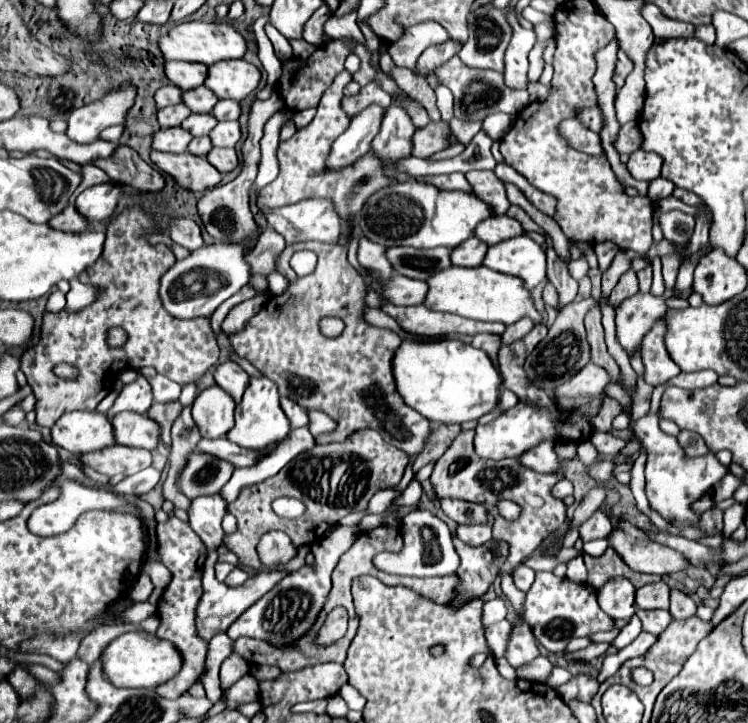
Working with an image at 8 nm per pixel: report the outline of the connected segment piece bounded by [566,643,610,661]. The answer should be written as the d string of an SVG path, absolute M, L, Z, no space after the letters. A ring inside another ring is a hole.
M592 643L588 645L586 649L580 649L580 651L574 651L574 653L566 653L568 659L584 659L584 661L592 661L596 657L602 657L606 655L610 643Z

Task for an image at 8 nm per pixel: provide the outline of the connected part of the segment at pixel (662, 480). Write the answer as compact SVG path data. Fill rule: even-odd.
M659 413L653 414L652 417L640 417L636 421L632 421L632 425L628 429L612 429L610 432L615 437L632 441L638 439L644 449L646 449L646 497L650 503L650 509L656 511L664 521L672 523L674 527L678 527L680 537L690 539L690 541L700 541L704 537L708 537L702 529L698 529L700 523L700 513L696 513L692 509L692 505L702 499L726 473L728 469L716 459L714 453L702 455L698 459L688 459L688 455L684 455L684 449L680 447L676 437L666 435L659 427Z

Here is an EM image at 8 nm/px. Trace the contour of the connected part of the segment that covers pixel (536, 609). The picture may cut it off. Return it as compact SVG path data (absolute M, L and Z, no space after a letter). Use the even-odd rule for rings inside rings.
M550 571L536 573L536 581L526 593L526 615L524 619L532 625L532 633L540 645L548 651L564 651L574 637L588 637L598 631L612 629L612 617L608 617L598 601L592 585L578 585L566 577L556 577Z

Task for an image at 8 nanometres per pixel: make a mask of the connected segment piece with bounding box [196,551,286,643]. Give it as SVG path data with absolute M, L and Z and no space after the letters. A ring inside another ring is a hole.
M212 551L207 554L207 559L204 563L202 570L202 597L200 597L200 603L198 603L198 611L196 611L196 629L198 629L198 637L204 639L206 643L218 635L218 633L226 633L228 627L250 607L254 605L264 593L268 593L286 573L280 573L280 571L274 571L274 573L260 573L256 577L250 577L244 585L240 587L228 587L224 583L220 583L215 577L215 564L218 559L217 551Z

